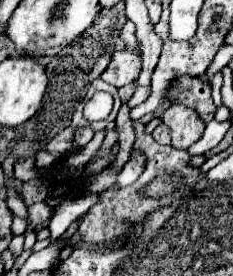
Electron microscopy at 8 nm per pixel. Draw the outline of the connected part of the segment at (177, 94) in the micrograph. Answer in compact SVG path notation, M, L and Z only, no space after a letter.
M179 76L173 80L173 84L167 88L165 100L193 108L203 122L211 122L217 110L211 98L211 84L195 76Z

